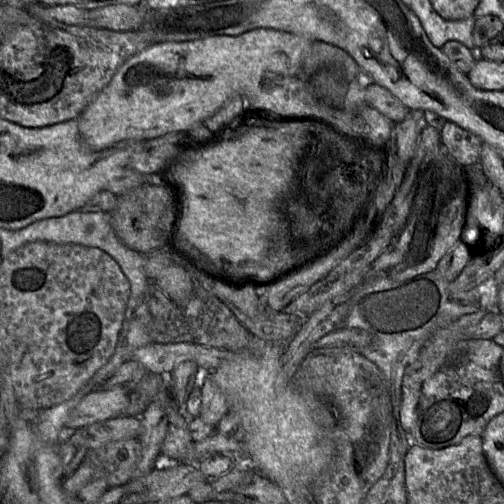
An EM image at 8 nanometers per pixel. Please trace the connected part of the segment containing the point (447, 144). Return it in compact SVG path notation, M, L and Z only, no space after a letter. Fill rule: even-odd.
M446 121L440 131L441 141L449 156L462 167L478 164L483 142L475 134Z

